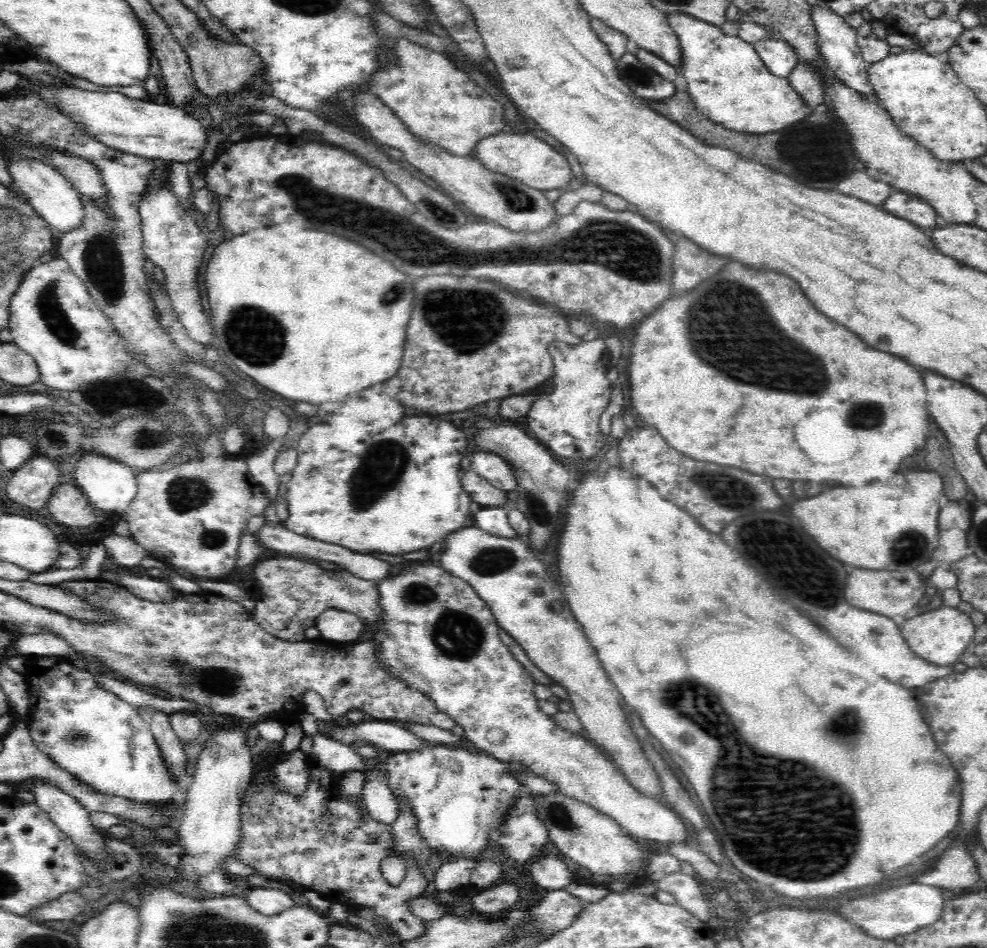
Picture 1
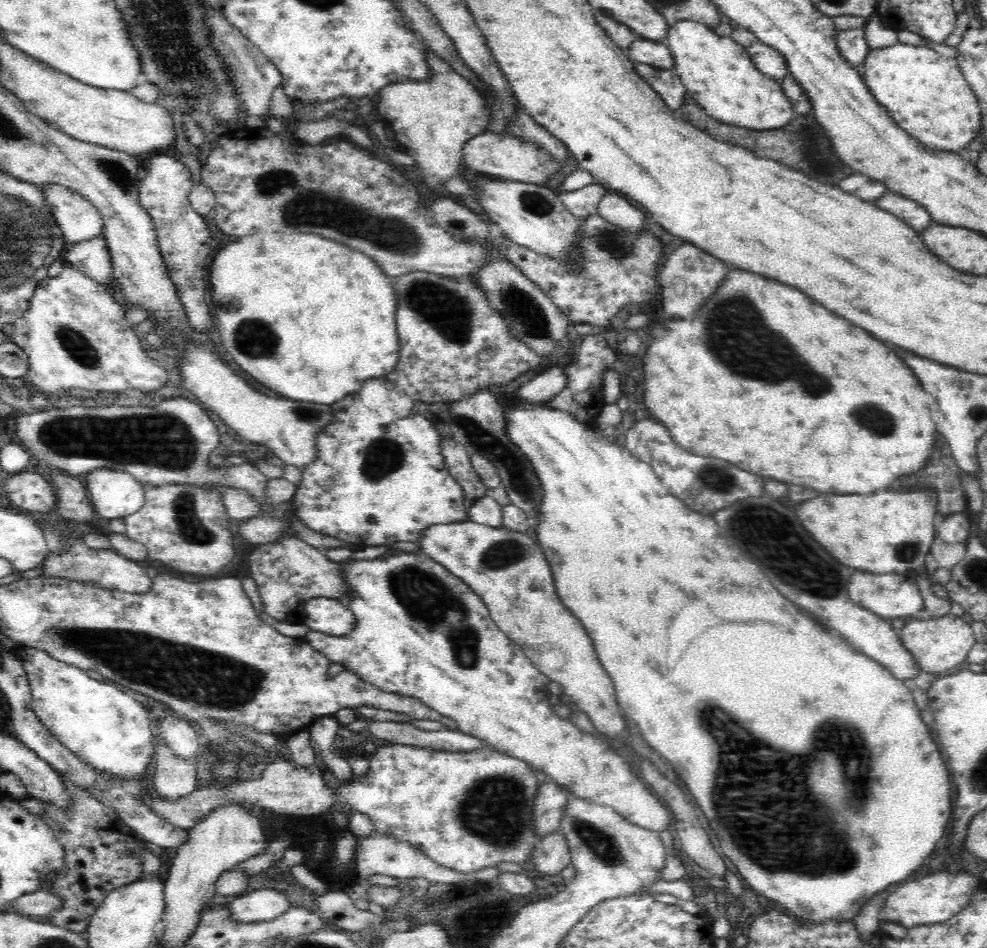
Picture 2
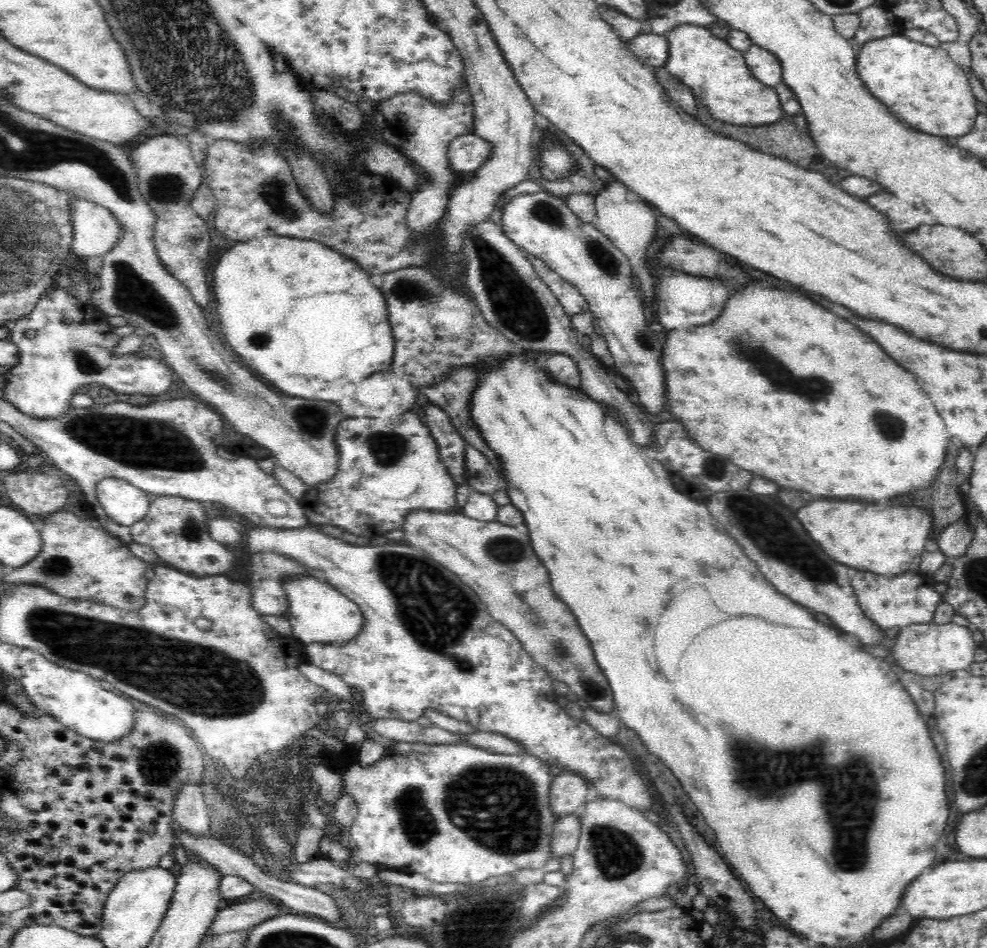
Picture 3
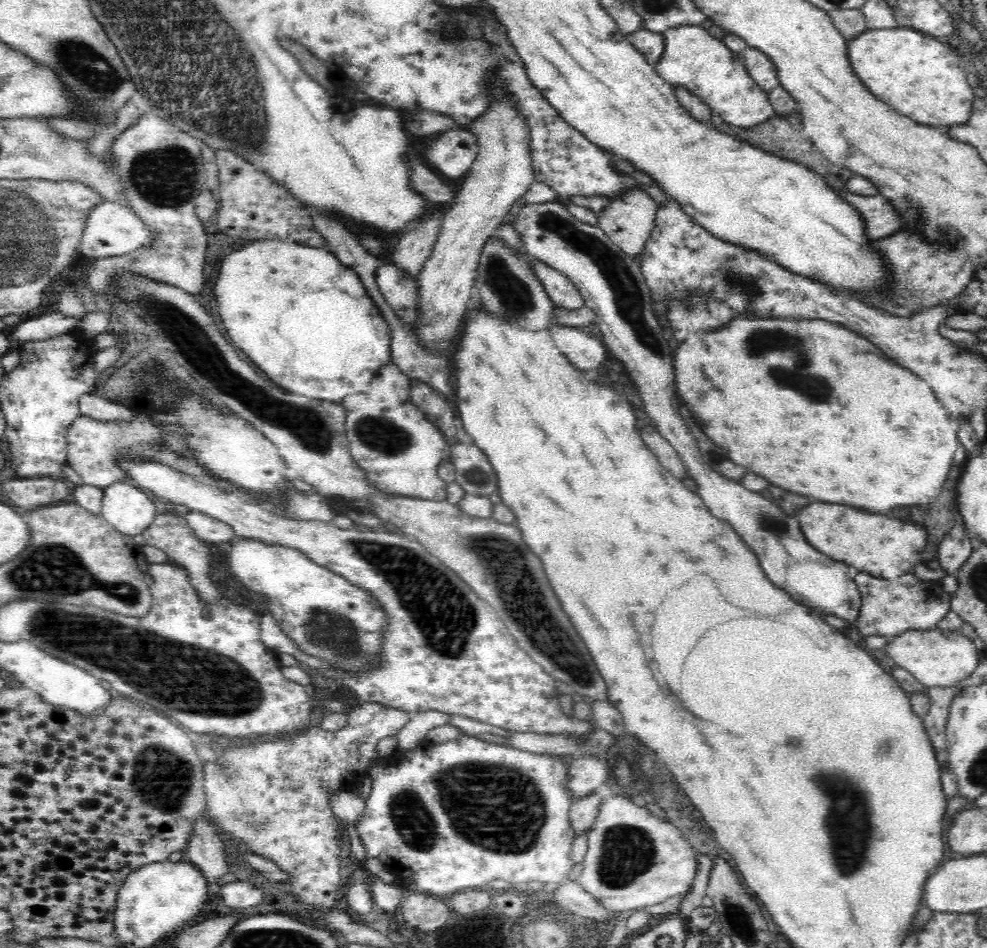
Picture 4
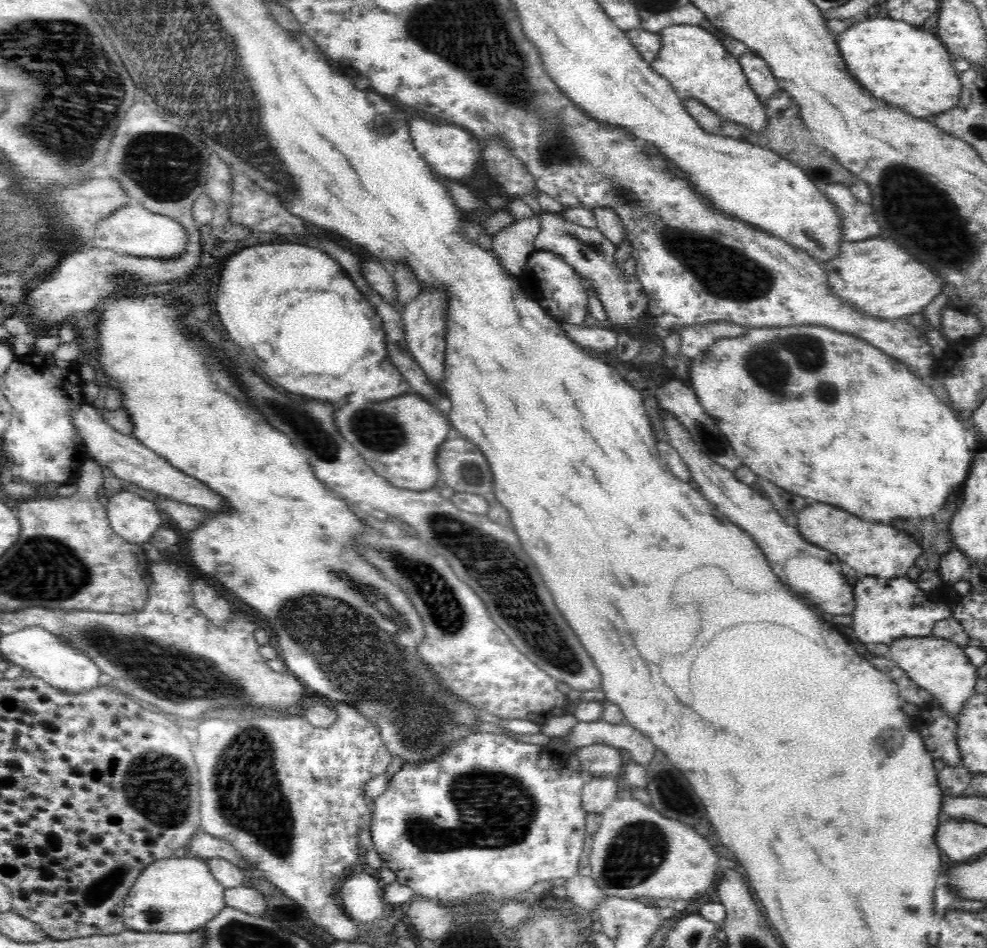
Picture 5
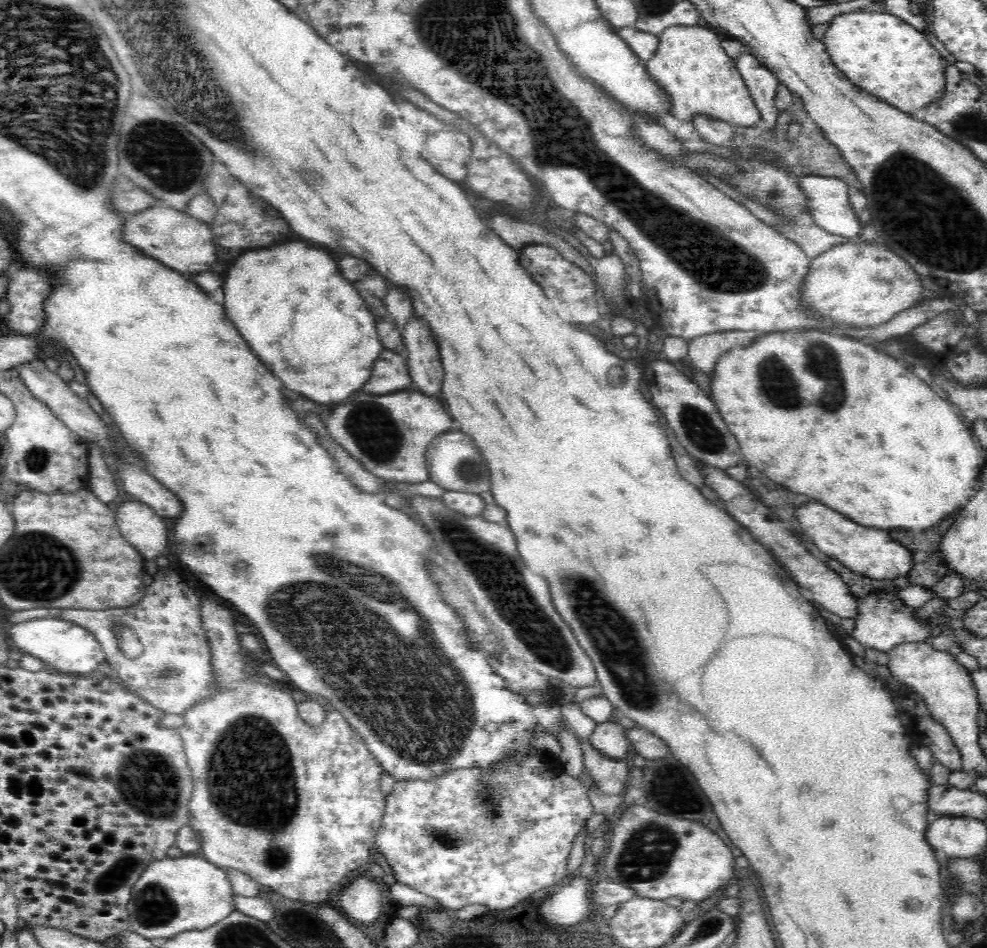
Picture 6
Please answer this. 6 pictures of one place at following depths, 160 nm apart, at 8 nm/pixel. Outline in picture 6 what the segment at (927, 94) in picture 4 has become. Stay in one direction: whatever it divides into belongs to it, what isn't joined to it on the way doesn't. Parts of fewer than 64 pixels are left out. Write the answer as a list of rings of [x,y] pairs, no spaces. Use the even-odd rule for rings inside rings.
[[[854,11],[838,15],[829,21],[829,29],[825,30],[823,43],[831,61],[856,86],[864,88],[872,96],[888,102],[902,112],[913,113],[922,107],[940,100],[944,96],[947,84],[947,68],[942,66],[942,56],[932,47],[928,37],[911,24],[904,22],[899,16],[886,12]]]

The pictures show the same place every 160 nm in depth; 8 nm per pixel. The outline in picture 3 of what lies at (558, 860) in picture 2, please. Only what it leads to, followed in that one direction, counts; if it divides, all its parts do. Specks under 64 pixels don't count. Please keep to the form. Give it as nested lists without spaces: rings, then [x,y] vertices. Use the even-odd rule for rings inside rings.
[[[577,812],[560,816],[553,825],[552,842],[550,842],[552,858],[560,859],[562,856],[572,856],[581,834]]]

